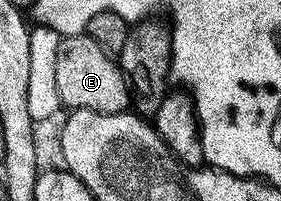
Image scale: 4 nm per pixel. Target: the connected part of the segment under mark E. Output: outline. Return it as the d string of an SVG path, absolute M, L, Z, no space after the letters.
M91 36L66 37L62 40L55 81L59 83L59 99L66 110L86 109L115 115L130 108L131 90L120 64Z

